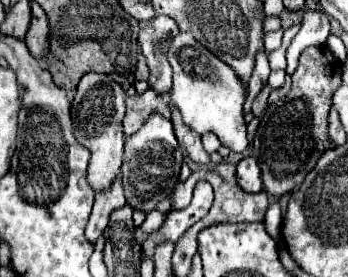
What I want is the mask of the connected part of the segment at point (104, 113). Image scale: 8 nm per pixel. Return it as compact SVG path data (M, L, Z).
M86 73L80 83L76 97L72 101L72 123L74 123L74 137L76 141L92 153L88 165L88 181L94 191L106 191L114 183L120 173L122 155L124 155L124 101L126 91L110 77L98 73Z

